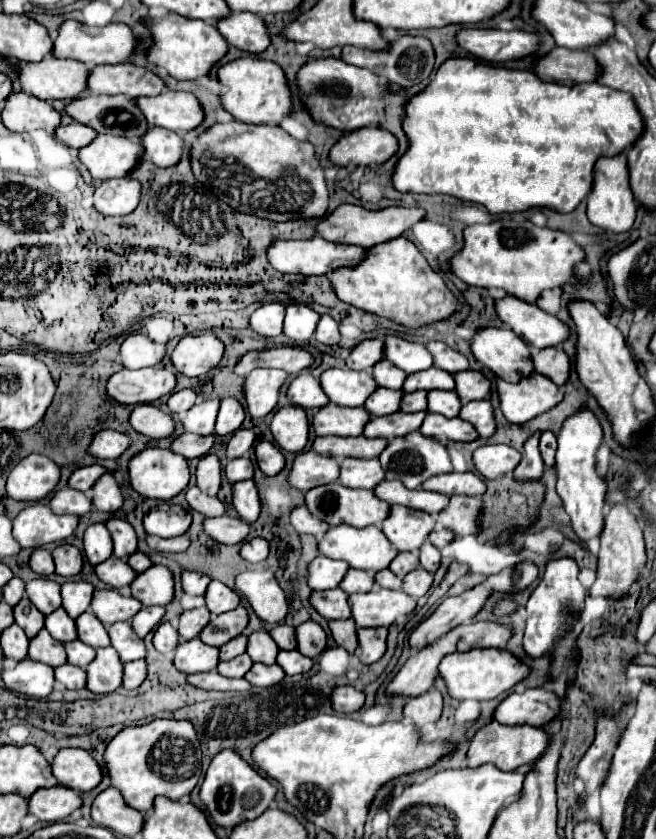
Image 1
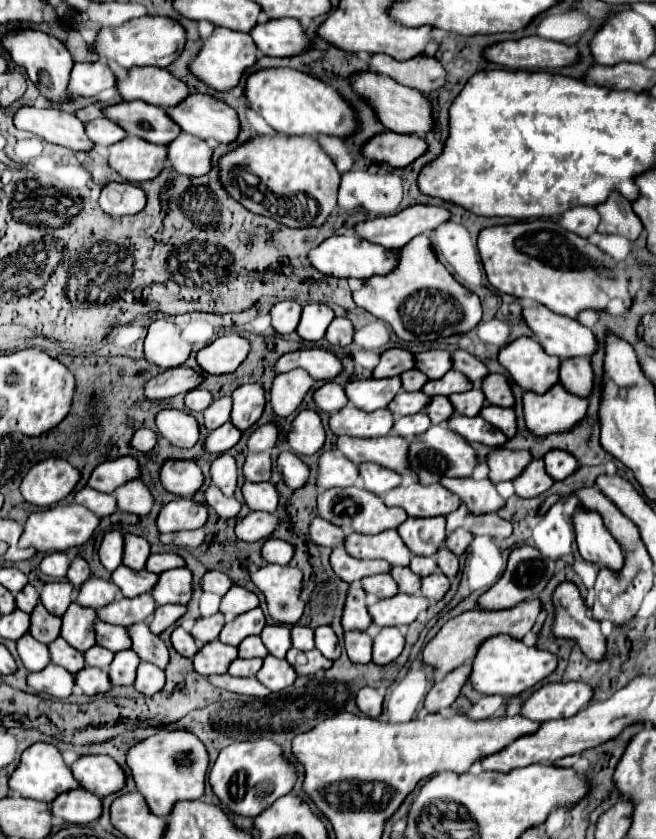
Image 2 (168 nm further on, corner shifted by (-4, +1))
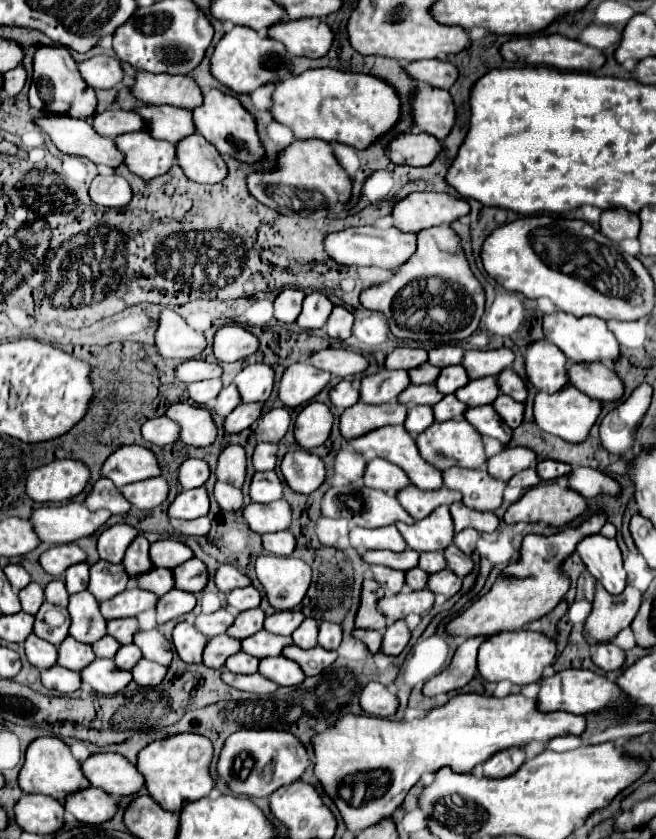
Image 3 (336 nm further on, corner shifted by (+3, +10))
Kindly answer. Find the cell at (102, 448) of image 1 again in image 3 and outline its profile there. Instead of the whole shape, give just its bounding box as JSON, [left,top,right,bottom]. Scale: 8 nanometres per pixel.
[142,416,178,446]

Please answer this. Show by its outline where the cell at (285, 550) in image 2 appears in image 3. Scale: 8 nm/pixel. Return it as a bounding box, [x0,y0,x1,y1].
[262,530,296,556]

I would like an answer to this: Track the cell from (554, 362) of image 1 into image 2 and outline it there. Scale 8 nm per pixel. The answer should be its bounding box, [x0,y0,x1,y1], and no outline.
[561,357,595,397]

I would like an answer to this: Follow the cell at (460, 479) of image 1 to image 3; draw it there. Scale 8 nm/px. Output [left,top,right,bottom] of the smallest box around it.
[442,468,504,510]

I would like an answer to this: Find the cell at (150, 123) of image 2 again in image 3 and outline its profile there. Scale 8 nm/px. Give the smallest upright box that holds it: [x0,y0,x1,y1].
[134,104,196,144]

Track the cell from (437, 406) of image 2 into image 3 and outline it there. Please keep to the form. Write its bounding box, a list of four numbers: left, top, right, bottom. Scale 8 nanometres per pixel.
[432,394,468,422]

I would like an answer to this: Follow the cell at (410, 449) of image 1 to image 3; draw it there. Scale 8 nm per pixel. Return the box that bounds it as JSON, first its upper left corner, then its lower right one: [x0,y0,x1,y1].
[416,420,486,472]

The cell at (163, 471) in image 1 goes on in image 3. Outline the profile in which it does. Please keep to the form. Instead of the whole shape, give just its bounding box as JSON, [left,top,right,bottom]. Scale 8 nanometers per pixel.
[178,458,210,490]

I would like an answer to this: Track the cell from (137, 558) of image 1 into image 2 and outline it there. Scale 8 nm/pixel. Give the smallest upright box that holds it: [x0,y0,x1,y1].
[147,553,185,573]

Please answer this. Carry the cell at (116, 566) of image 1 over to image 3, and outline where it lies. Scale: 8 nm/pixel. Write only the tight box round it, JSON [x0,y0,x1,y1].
[134,568,174,596]

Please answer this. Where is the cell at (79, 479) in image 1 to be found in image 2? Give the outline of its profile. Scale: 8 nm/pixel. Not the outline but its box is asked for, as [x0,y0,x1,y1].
[87,455,141,493]

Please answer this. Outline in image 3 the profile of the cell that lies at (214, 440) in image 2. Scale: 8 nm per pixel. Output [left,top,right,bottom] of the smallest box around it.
[224,404,262,434]

